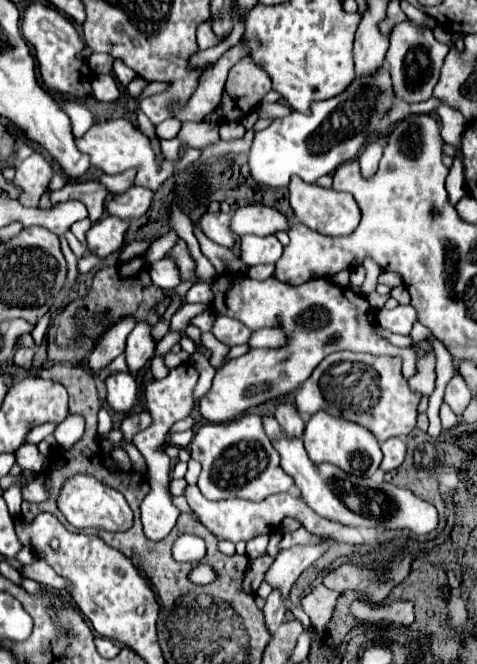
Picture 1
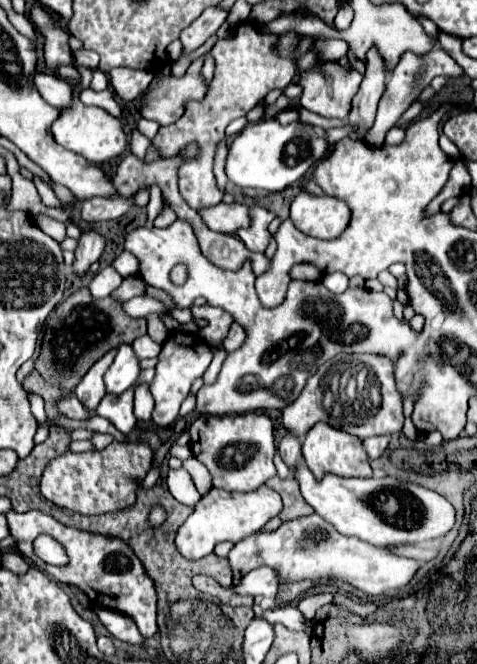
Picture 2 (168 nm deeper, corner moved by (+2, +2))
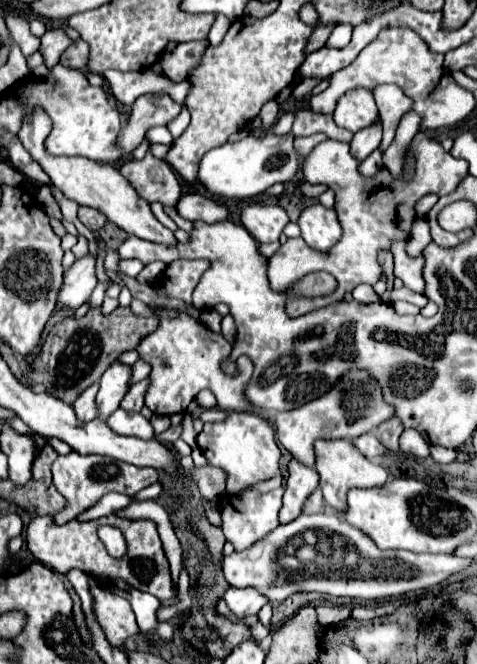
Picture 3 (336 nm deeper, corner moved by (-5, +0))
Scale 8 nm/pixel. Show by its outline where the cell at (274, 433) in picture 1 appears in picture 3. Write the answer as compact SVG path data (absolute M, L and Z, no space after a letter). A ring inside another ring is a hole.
M284 488L272 490L272 492L258 492L258 490L246 490L240 492L236 496L236 508L232 504L232 498L224 496L220 498L220 516L222 516L222 532L226 536L228 542L232 542L232 546L236 550L244 550L250 544L254 544L256 540L264 538L270 530L274 530L280 522L278 522L278 510L282 506L282 494Z

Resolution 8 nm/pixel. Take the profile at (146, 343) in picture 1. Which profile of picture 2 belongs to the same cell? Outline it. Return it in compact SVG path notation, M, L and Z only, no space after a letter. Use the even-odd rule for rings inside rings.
M121 344L117 348L113 364L107 368L103 380L105 380L105 392L107 394L121 394L125 392L139 376L139 360L129 344Z

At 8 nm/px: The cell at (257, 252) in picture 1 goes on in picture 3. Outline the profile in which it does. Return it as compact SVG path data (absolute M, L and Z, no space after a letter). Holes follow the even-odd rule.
M250 204L242 210L240 222L248 232L252 232L252 238L256 238L256 242L268 244L278 242L284 224L288 224L288 216L280 206Z

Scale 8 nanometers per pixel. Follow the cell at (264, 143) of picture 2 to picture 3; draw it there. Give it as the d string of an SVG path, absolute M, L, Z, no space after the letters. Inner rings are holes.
M272 132L264 136L248 134L240 142L226 142L210 150L198 168L198 180L204 184L214 196L224 198L250 198L258 196L274 184L292 182L302 168L302 156L294 148L294 136L276 136Z

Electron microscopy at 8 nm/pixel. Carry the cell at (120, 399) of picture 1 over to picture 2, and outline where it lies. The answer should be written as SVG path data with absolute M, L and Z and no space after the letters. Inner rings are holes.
M133 390L119 396L105 396L97 406L97 414L107 418L123 434L129 434L137 426L137 418L133 414Z

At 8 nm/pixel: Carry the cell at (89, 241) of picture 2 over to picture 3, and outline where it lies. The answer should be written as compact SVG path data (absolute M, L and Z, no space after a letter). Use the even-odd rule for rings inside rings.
M86 254L84 258L78 258L72 268L64 272L64 286L58 294L58 308L80 308L84 302L88 302L96 282L96 256Z

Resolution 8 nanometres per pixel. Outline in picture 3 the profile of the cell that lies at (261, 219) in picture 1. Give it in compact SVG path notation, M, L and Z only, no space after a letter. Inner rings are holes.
M200 192L184 194L176 206L178 214L190 222L204 220L204 222L224 222L224 218L230 216L224 204L218 204L216 200L206 198Z

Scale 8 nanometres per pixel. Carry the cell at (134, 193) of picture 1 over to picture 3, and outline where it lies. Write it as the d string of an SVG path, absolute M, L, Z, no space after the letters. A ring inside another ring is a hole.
M80 206L80 210L78 210L78 220L80 220L86 228L90 228L90 230L100 230L100 228L104 226L104 222L106 222L106 216L104 216L100 210L96 210L96 208Z

